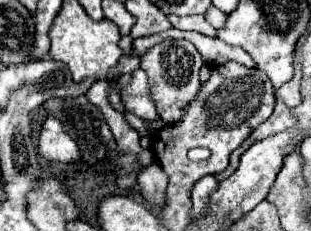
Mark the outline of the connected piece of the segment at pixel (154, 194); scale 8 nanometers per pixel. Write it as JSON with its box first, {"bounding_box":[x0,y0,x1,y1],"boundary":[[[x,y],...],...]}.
{"bounding_box":[139,164,167,206],"boundary":[[[151,164],[145,170],[141,170],[139,178],[139,188],[143,198],[151,204],[151,206],[163,206],[165,204],[165,188],[167,188],[167,176],[161,170],[159,164]]]}

